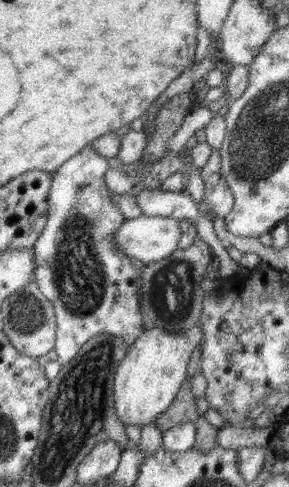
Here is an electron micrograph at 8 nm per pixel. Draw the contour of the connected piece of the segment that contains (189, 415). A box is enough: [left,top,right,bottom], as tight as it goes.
[155,383,200,432]

